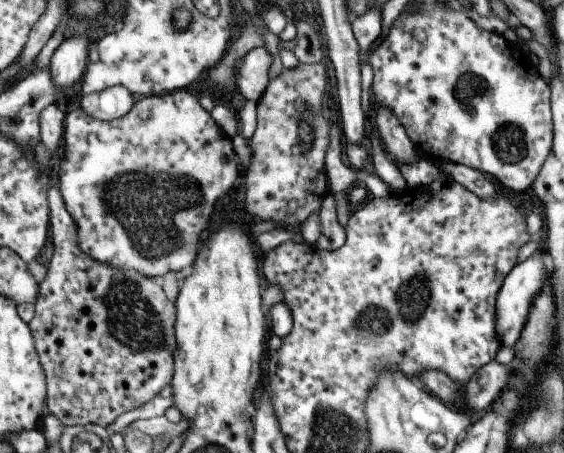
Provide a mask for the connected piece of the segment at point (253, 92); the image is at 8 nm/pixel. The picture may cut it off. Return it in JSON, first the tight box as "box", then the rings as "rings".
{"box":[237,49,274,102],"rings":[[[263,49],[251,50],[237,70],[237,91],[246,99],[258,102],[271,83],[270,68],[274,56]]]}

